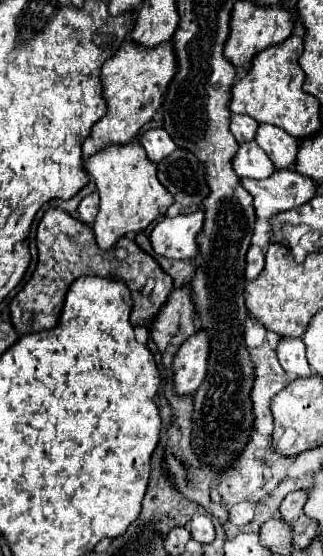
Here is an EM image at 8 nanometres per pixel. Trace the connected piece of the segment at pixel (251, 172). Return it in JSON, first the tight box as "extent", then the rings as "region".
{"extent":[233,141,275,179],"region":[[[255,141],[239,145],[237,155],[233,157],[233,169],[239,177],[249,177],[249,179],[267,179],[275,171],[273,163],[265,155],[265,151],[257,147]]]}

